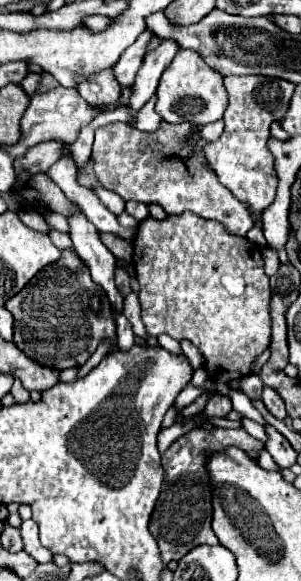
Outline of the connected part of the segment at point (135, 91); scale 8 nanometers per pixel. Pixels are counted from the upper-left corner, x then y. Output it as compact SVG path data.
M164 39L162 45L158 49L154 49L152 53L148 53L136 73L136 81L134 85L130 87L130 99L126 103L126 107L130 109L130 115L132 119L128 121L130 127L134 127L136 123L136 113L152 99L152 95L156 93L156 87L158 87L158 81L160 81L160 75L164 71L164 67L174 59L174 55L178 53L178 43L176 41L170 41L170 39Z

